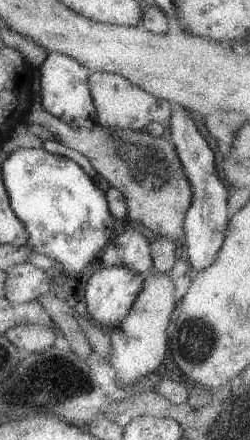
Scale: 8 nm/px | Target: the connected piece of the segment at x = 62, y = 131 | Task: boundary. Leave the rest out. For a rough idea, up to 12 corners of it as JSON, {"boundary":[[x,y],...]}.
{"boundary":[[31,70],[23,122],[85,156],[131,225],[183,238],[191,186],[173,144],[64,124]]}

